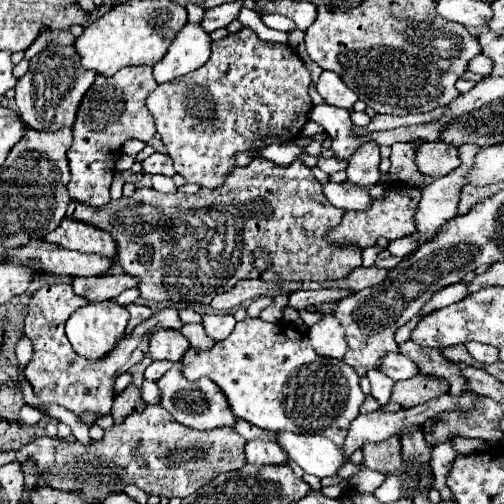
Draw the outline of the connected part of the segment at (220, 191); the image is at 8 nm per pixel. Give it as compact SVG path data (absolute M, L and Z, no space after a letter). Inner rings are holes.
M254 158L246 168L234 168L222 188L200 188L194 194L162 194L154 188L138 188L134 196L120 198L112 206L92 208L72 200L66 216L90 222L108 230L118 246L118 264L132 276L140 278L140 294L150 302L186 302L208 304L216 294L230 290L242 278L260 280L340 280L350 270L362 264L360 248L332 248L324 240L324 232L340 222L342 210L332 206L324 194L322 184L312 176L310 168L300 160L288 166L278 166L266 158ZM128 206L154 206L154 212L118 216Z

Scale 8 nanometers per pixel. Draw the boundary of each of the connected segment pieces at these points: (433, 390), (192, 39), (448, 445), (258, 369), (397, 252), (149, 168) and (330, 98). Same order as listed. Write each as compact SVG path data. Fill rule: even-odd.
M420 372L420 374L416 374L408 380L394 382L392 398L380 410L382 412L408 410L416 404L424 404L426 400L432 400L432 398L436 398L440 394L446 394L446 392L448 392L448 380Z
M186 24L172 40L166 56L154 64L158 84L176 80L210 58L210 38L198 24Z
M450 436L446 442L436 444L434 452L432 452L430 466L432 466L432 472L434 472L434 488L440 490L442 498L452 498L452 492L446 486L446 478L448 478L448 472L452 470L454 460L460 456L460 452L454 450L454 438L456 436Z
M246 316L228 338L210 350L188 348L180 364L190 382L206 376L218 384L236 418L270 432L286 428L296 434L324 436L338 448L344 446L346 432L364 402L358 374L348 364L318 356L304 332L286 322L266 322L260 316Z
M412 234L412 236L404 236L400 240L388 242L388 252L396 258L404 258L404 256L412 254L416 250L416 246L418 246L418 238Z
M154 152L150 158L146 158L142 162L142 168L148 174L166 174L166 176L174 176L176 174L170 156L168 154L160 154L160 152Z
M322 72L320 80L316 84L316 90L320 92L320 96L324 98L326 104L346 108L346 110L350 110L354 106L354 102L358 100L358 96L334 72Z

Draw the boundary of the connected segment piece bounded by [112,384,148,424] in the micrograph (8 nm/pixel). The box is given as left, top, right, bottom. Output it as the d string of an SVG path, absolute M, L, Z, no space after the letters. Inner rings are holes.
M128 384L128 386L116 396L116 400L114 400L114 406L112 406L112 418L114 418L114 424L124 422L126 416L144 410L146 406L148 406L148 404L142 400L140 388L134 386L134 384Z

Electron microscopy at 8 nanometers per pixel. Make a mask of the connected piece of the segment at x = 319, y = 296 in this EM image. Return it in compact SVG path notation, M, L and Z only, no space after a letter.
M298 290L298 292L292 292L292 296L288 296L288 306L302 312L306 310L308 306L316 306L316 304L322 304L322 302L332 302L332 300L342 300L344 296L348 296L352 292L348 290Z

